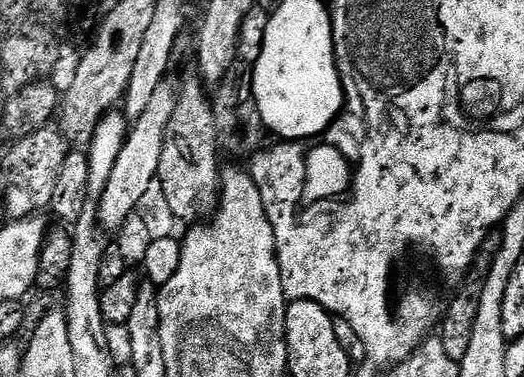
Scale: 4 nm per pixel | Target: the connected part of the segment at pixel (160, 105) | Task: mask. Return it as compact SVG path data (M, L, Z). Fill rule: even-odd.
M166 79L159 83L151 96L151 103L144 108L143 115L132 122L128 130L125 146L121 148L121 154L111 171L108 183L105 184L105 190L99 195L99 221L102 226L120 227L129 216L136 214L143 191L152 180L157 179L159 159L163 155L165 128L175 111L175 85L172 85L171 81Z

